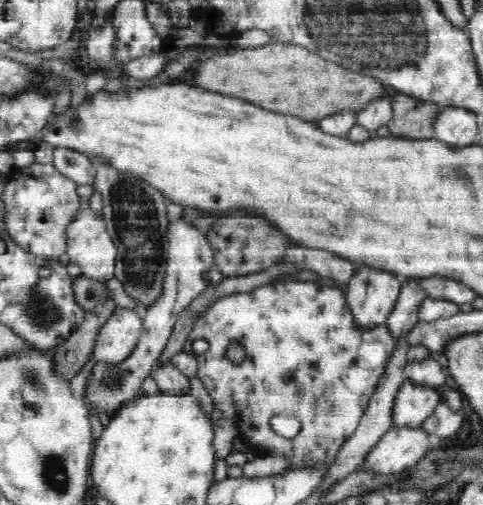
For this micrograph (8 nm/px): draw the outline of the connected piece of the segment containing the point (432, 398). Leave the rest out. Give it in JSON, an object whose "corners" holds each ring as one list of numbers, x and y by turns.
{"corners":[[407,381,398,392,394,406,394,423,397,427,421,427,444,402,443,392,422,387]]}

